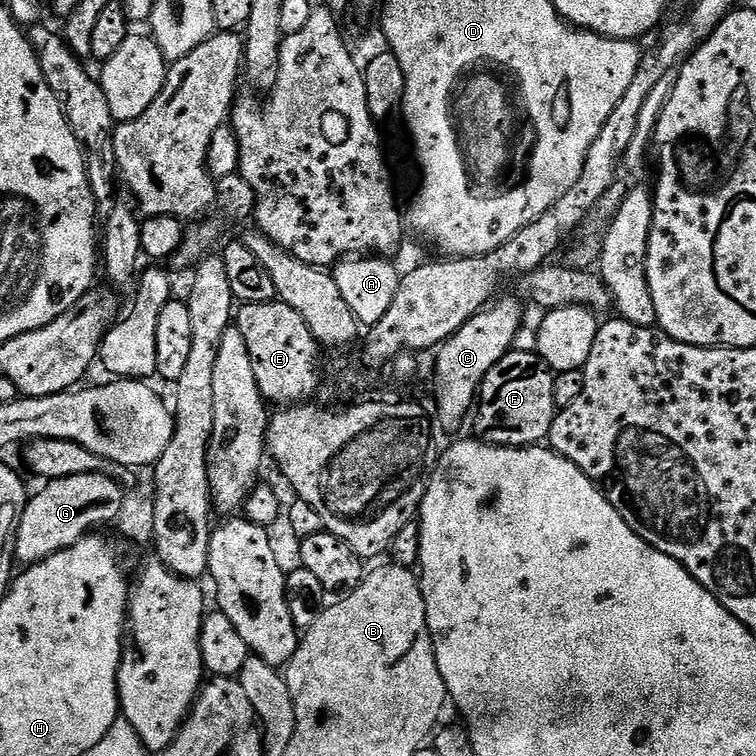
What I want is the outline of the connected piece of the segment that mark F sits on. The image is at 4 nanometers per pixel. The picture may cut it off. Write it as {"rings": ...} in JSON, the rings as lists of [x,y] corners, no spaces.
{"rings":[[[513,350],[506,353],[498,362],[498,366],[494,366],[490,370],[490,374],[486,374],[486,378],[480,384],[479,407],[474,412],[474,420],[476,416],[475,435],[484,443],[496,444],[499,448],[531,448],[547,441],[558,411],[554,402],[556,377],[557,373],[553,372],[548,363],[535,351],[519,352],[519,350]]]}

